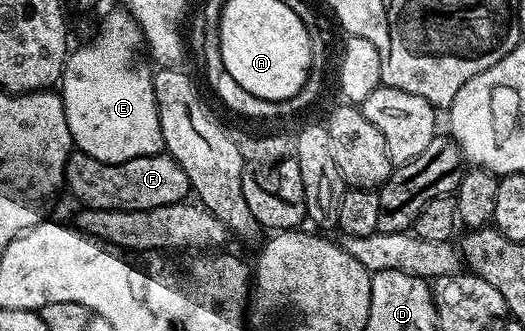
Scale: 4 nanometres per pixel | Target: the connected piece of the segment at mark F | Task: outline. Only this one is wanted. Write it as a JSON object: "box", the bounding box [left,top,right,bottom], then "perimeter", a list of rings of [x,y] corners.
{"box":[65,153,192,211],"perimeter":[[[81,153],[71,154],[66,163],[65,186],[82,202],[83,208],[147,211],[160,205],[181,203],[192,188],[184,169],[171,155],[145,155],[123,163],[105,163]]]}

